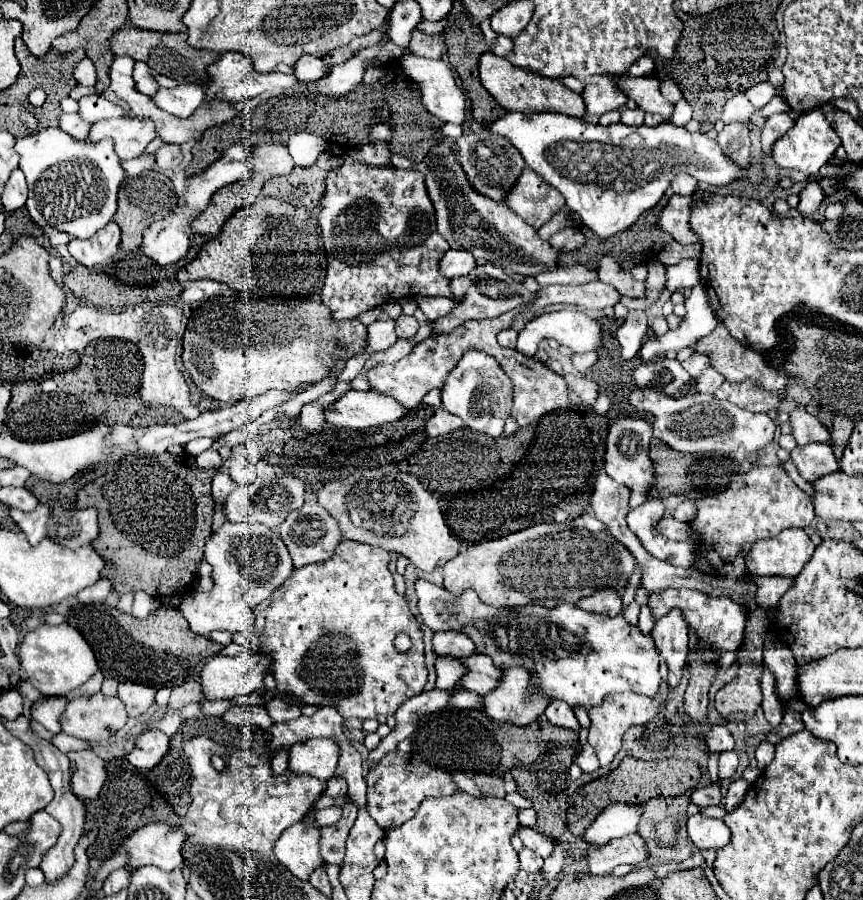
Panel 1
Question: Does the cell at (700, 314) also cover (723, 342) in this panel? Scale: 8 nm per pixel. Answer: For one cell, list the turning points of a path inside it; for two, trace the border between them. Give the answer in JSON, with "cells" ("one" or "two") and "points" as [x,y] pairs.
{"cells":"two","points":[[693,346],[694,344],[697,344],[703,337],[709,335],[711,331],[714,331],[715,327],[720,322]]}

